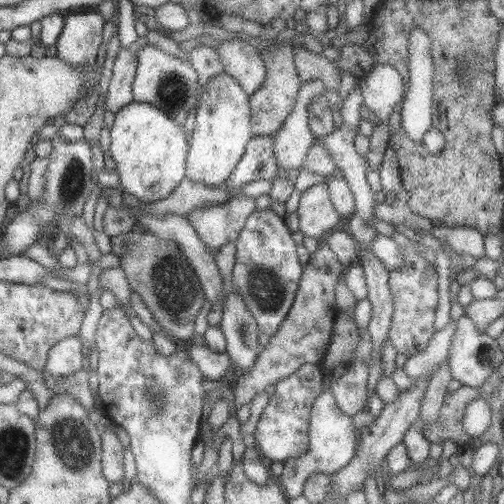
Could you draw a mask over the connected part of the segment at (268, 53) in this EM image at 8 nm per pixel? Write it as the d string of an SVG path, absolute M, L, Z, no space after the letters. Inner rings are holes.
M291 42L268 46L261 51L261 54L266 67L266 76L261 87L249 96L251 132L253 136L272 136L290 116L302 81L295 68Z

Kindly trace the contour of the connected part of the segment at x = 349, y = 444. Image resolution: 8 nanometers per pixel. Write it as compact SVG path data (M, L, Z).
M331 389L322 391L312 403L310 411L308 442L306 454L295 458L286 466L282 476L276 477L278 485L283 488L285 496L291 502L298 502L303 495L304 483L314 474L334 474L346 467L355 456L356 435L350 416L346 416L336 404Z

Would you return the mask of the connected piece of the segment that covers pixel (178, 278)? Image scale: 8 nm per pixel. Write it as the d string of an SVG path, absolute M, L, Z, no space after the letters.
M136 224L130 232L111 237L111 247L111 252L120 258L120 268L125 272L132 292L140 295L154 320L176 338L189 343L195 331L195 318L205 303L205 296L198 277L177 244L159 240L145 226Z

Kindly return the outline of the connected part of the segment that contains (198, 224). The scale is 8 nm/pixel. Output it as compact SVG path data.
M238 195L224 203L192 209L186 217L206 248L215 254L221 246L236 242L249 214L255 210L255 199Z

